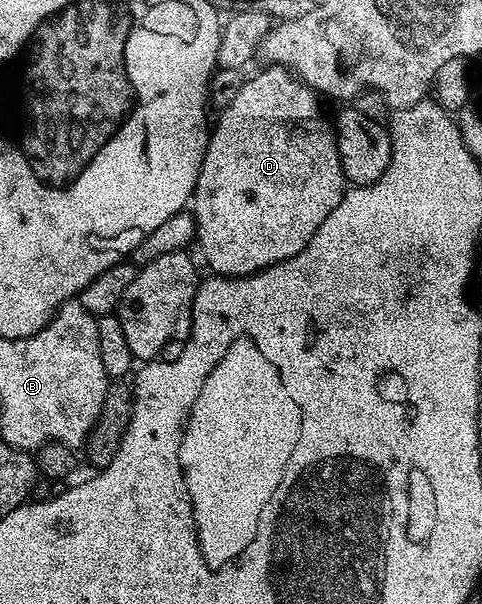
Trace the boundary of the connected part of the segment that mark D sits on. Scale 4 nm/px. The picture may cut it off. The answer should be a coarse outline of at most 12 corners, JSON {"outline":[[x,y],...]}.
{"outline":[[247,77],[192,195],[215,275],[296,256],[348,189],[319,95]]}

